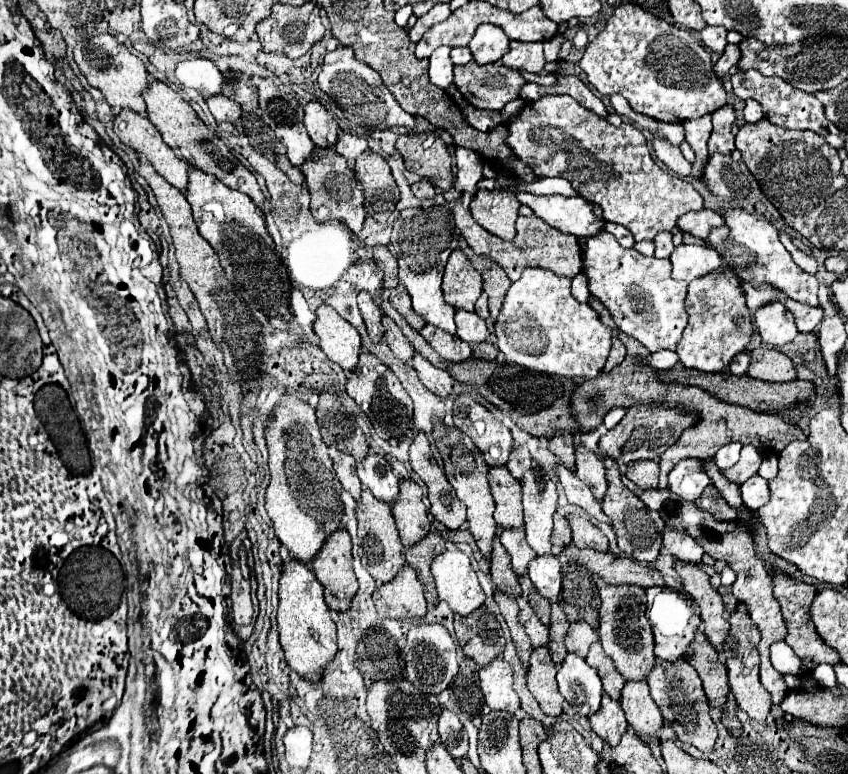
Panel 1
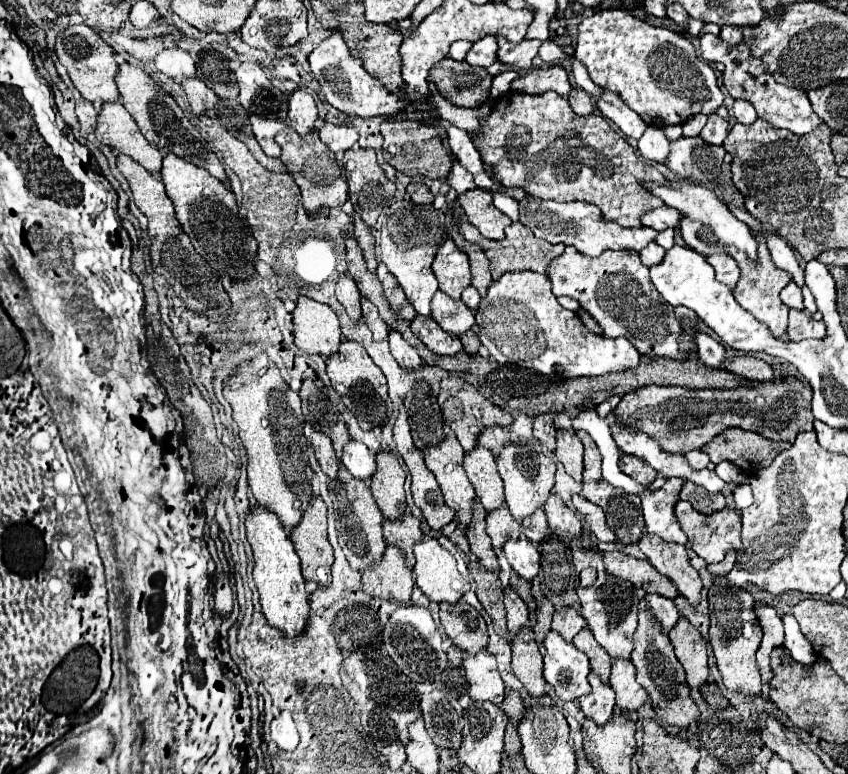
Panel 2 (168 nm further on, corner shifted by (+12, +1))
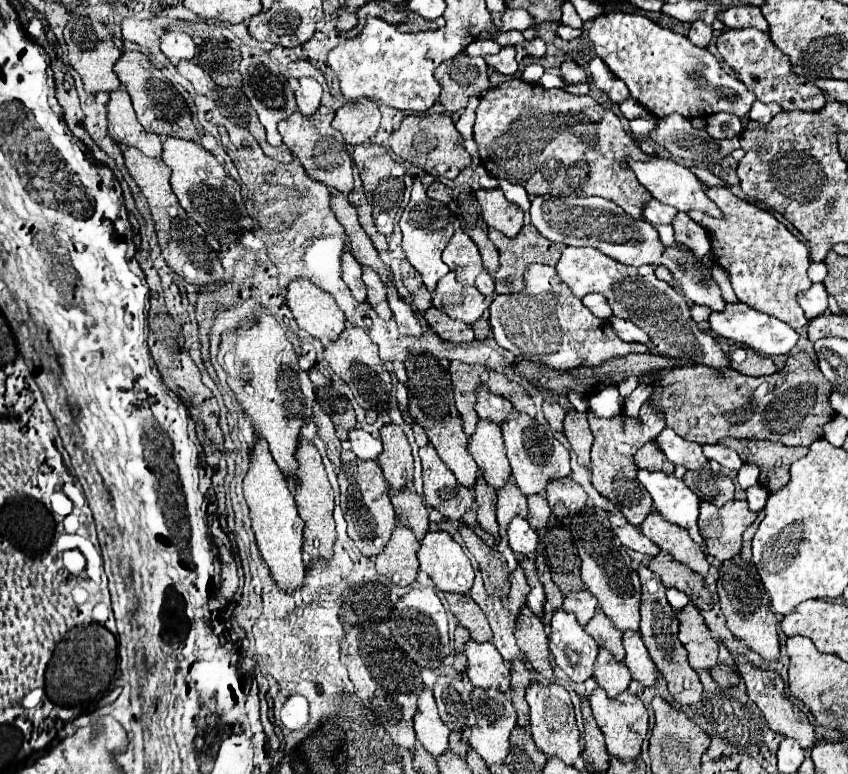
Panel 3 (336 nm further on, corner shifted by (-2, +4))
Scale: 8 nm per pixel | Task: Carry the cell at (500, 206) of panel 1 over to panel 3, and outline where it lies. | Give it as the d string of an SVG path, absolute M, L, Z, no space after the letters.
M501 188L495 190L477 190L475 198L481 206L481 216L489 228L503 232L505 236L517 236L523 226L523 212L519 206L511 204Z

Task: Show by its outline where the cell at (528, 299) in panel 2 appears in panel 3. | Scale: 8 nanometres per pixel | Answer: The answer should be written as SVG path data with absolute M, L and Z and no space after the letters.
M545 264L527 266L523 290L495 296L489 312L493 336L503 350L513 352L517 360L529 360L559 372L579 366L595 368L627 354L649 352L647 344L643 342L621 340L613 332L609 320L593 316L593 312L583 306L583 302L575 298L567 286L563 286L555 274L555 268Z

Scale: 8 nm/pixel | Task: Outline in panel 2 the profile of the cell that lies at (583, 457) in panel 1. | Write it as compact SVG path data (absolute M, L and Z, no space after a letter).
M557 429L557 449L555 449L557 461L563 463L565 471L575 479L581 481L583 473L583 445L573 429Z

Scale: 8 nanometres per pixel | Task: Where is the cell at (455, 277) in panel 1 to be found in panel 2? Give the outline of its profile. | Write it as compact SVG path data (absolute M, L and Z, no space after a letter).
M447 239L439 247L431 269L439 281L439 289L453 299L459 299L461 291L471 283L469 261L465 253L453 243L453 239Z

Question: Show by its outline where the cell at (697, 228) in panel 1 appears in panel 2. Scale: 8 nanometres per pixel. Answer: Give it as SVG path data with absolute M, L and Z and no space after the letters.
M659 207L659 209L653 209L649 213L645 213L641 217L641 225L645 227L651 227L655 231L663 231L667 227L677 227L679 221L677 221L677 211L675 209L669 209L669 207Z

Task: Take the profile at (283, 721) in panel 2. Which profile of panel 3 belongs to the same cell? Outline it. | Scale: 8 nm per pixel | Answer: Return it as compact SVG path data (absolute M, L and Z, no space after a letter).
M293 694L287 698L281 710L281 722L289 730L301 730L309 722L309 704L303 696Z

